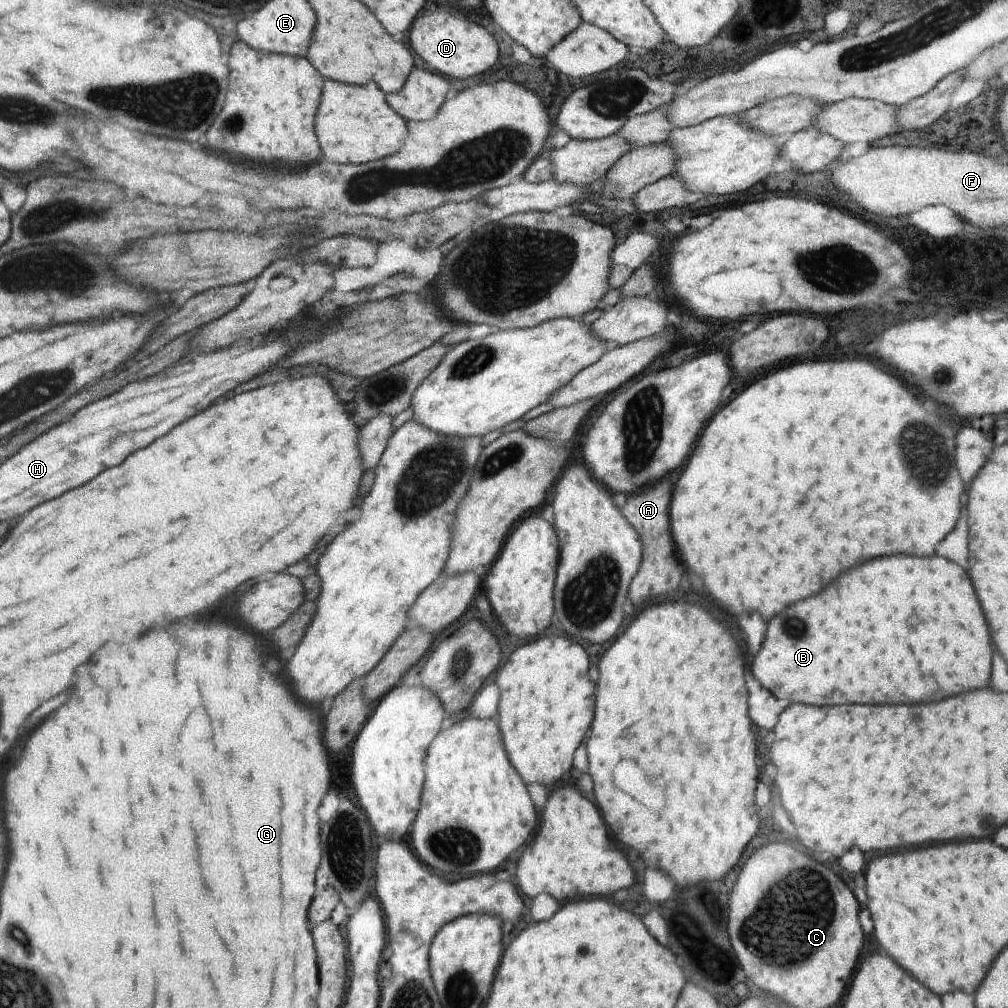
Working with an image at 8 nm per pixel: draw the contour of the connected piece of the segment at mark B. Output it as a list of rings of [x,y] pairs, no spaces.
[[[890,556],[890,558],[878,558],[864,562],[860,570],[854,570],[848,574],[852,584],[846,584],[846,574],[838,578],[838,582],[830,584],[830,590],[826,588],[820,596],[808,598],[804,602],[798,602],[790,606],[790,610],[784,610],[778,618],[772,618],[768,622],[768,632],[760,652],[754,657],[752,674],[754,678],[766,690],[769,690],[776,698],[802,702],[802,704],[816,704],[816,706],[828,706],[828,704],[908,704],[908,702],[932,702],[932,700],[944,700],[954,694],[962,694],[968,690],[988,688],[990,686],[990,670],[992,662],[992,646],[990,646],[989,626],[986,626],[984,614],[980,610],[976,592],[972,588],[972,582],[968,578],[968,572],[962,570],[958,564],[946,560],[944,557],[914,558],[914,556]]]

